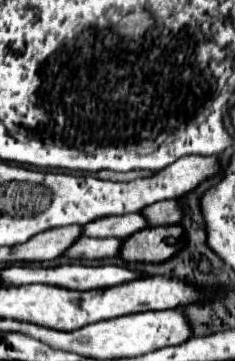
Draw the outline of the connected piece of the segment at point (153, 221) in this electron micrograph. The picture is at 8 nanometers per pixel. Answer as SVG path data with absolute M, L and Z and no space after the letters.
M162 200L158 204L150 204L150 208L144 208L142 216L150 220L150 226L178 224L182 220L182 208L176 204L176 200Z

